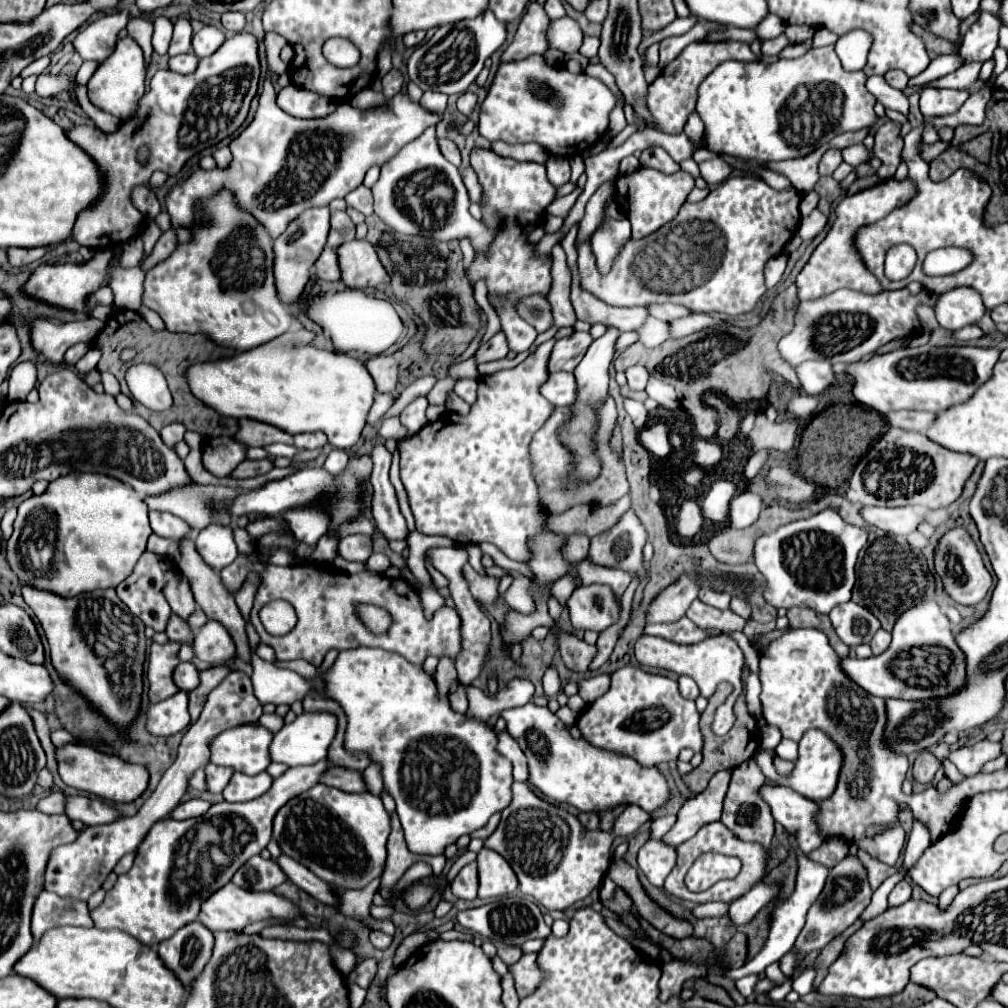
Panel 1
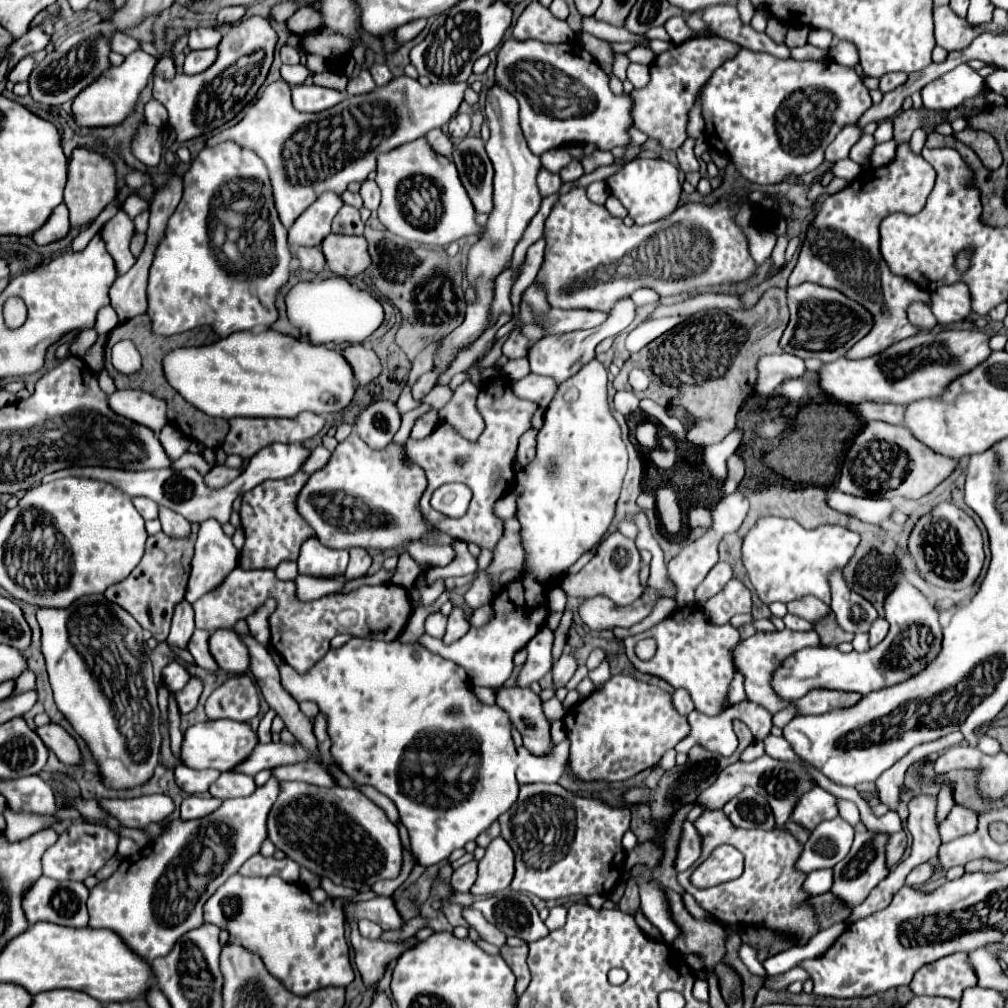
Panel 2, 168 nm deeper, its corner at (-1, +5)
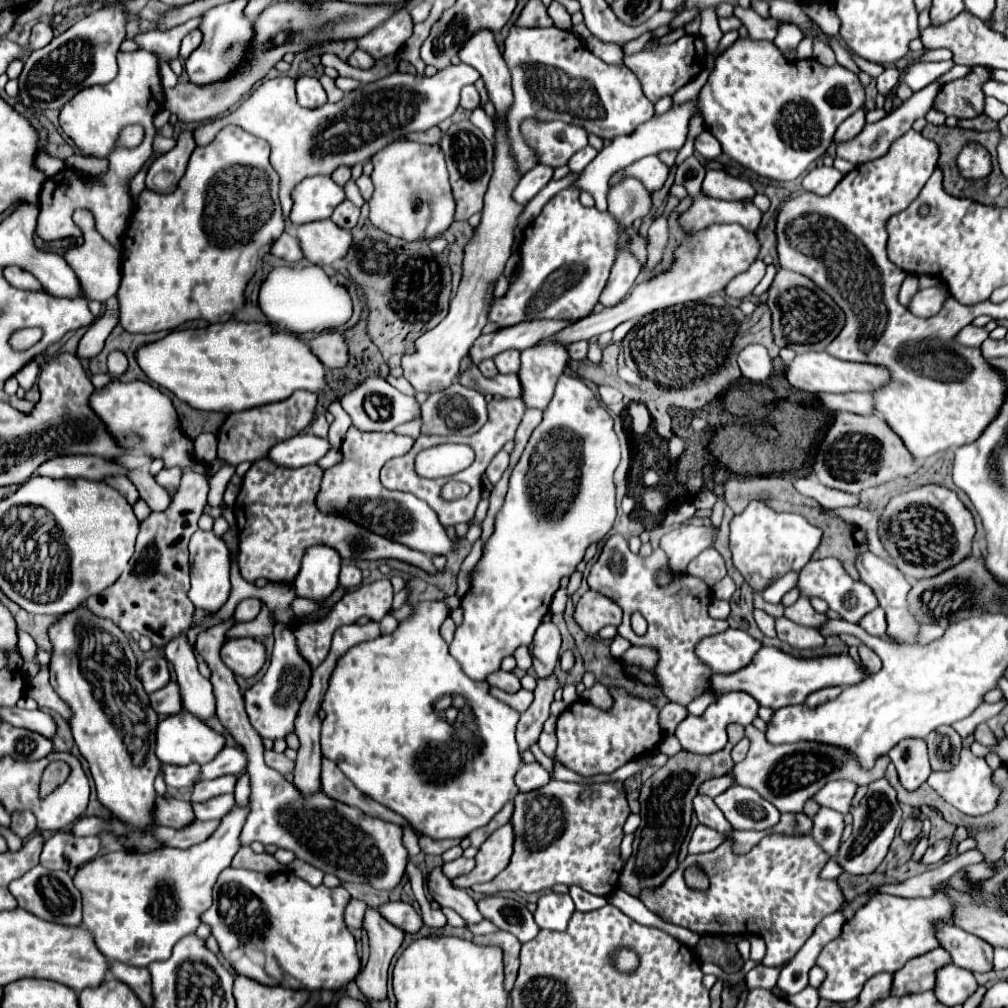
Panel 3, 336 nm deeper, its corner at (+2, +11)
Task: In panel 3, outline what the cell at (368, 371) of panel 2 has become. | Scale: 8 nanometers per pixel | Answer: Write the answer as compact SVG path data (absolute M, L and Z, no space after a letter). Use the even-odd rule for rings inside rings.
M339 330L325 332L309 340L309 346L327 368L345 368L349 364L349 358L351 358L349 348L347 348L345 336Z

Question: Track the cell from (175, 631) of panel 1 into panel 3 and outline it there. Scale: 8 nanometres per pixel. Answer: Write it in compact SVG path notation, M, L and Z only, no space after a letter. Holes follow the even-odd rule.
M232 618L197 634L195 650L203 656L211 670L209 680L217 698L219 720L249 754L247 772L251 776L251 812L241 832L241 844L247 846L255 840L261 844L275 844L279 848L295 852L299 860L323 870L325 874L335 874L343 882L347 882L347 878L367 876L367 882L373 888L393 890L405 874L407 864L407 850L401 842L401 828L397 824L377 820L375 816L365 816L365 812L357 812L357 808L349 808L349 804L339 804L339 800L329 800L323 790L317 792L317 796L301 796L293 788L293 782L277 774L273 768L265 766L261 736L249 724L243 696L233 672L219 658L219 648L223 646L225 632L236 622Z

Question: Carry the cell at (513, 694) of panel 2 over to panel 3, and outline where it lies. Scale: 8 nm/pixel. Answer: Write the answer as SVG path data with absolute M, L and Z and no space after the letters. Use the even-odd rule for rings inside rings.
M499 670L499 672L491 674L491 676L487 678L487 682L489 682L491 686L497 686L497 688L509 692L509 694L515 694L515 692L521 690L521 682L519 682L519 678L517 678L513 672L503 672L503 670Z

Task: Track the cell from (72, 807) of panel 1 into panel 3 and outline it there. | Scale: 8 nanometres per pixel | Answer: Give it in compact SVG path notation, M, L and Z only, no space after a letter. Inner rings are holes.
M157 796L155 806L153 806L153 820L163 826L173 826L173 828L183 828L189 822L195 820L191 804L177 800L173 796Z

